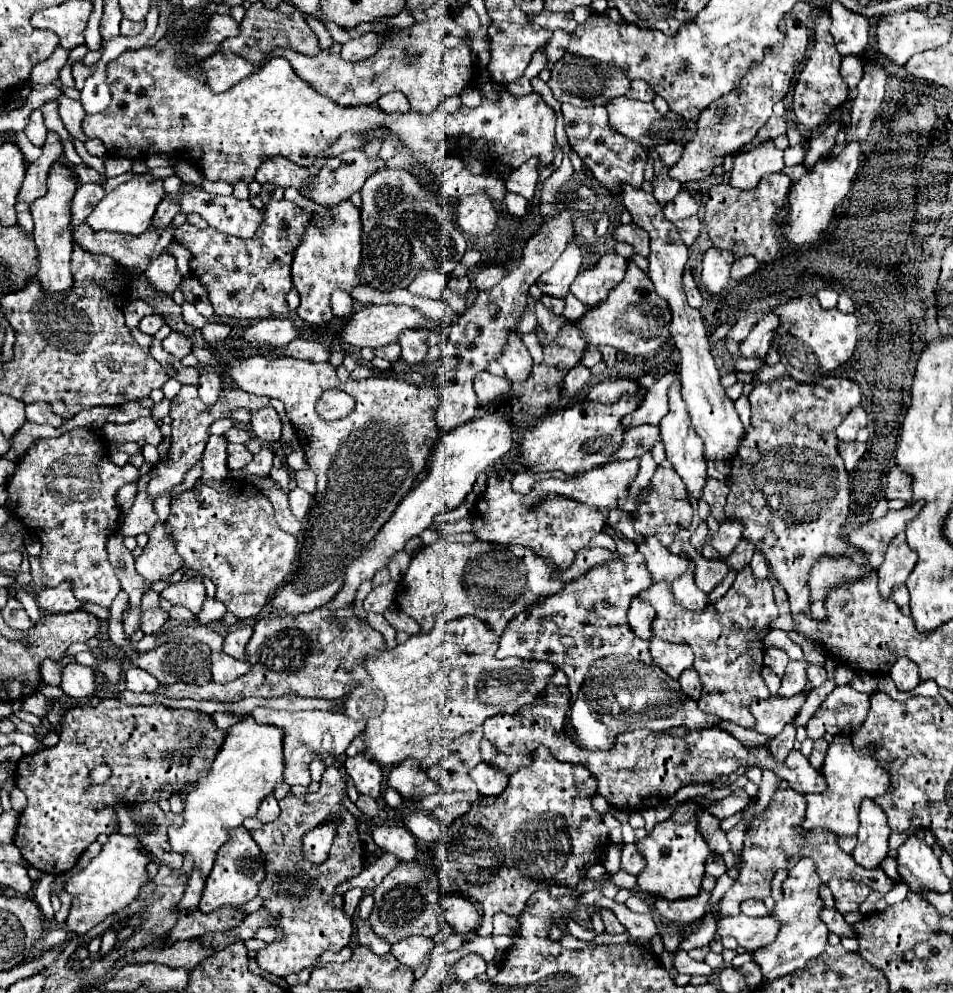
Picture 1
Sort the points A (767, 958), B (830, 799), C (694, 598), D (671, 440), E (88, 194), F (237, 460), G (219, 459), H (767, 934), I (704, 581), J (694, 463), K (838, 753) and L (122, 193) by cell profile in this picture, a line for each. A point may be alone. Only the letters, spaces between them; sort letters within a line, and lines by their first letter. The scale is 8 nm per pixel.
A
B K
C
D J
E
F
G
H
I
L

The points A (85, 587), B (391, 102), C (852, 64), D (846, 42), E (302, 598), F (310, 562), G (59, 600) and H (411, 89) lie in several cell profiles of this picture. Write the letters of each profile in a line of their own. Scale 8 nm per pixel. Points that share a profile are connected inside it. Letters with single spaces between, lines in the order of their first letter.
A
B
C
D
E F
G
H

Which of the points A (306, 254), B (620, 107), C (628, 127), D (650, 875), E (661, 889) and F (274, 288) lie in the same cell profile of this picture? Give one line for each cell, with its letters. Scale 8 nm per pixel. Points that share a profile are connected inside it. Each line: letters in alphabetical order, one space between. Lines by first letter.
A
B C
D E
F

